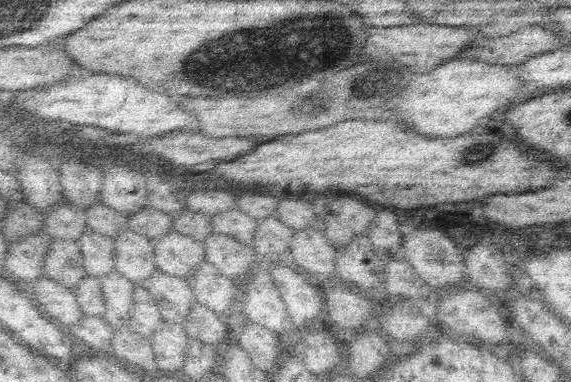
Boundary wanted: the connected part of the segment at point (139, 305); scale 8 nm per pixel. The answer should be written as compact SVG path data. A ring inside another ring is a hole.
M135 284L135 292L133 292L129 324L133 326L135 332L139 332L143 336L153 336L155 328L161 324L161 314L157 310L157 304L149 296L149 292L137 284ZM133 318L137 318L137 320L133 320Z

